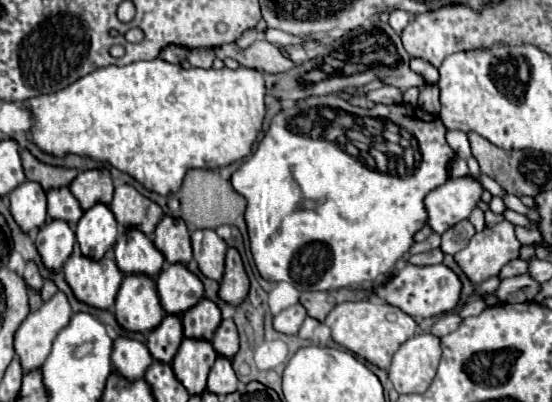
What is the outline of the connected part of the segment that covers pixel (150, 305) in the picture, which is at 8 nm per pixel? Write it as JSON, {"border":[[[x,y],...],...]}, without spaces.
{"border":[[[126,273],[116,295],[114,315],[124,329],[152,331],[164,317],[156,281],[150,275]]]}

